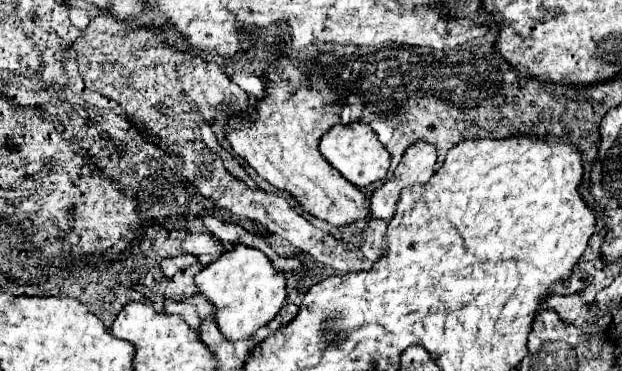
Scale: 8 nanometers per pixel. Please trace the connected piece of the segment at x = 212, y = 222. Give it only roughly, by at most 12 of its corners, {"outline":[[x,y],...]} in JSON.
{"outline":[[204,217],[204,225],[224,245],[268,247],[234,223]]}

